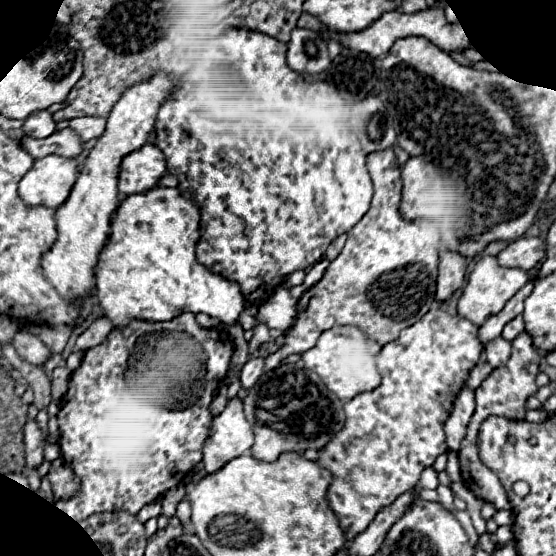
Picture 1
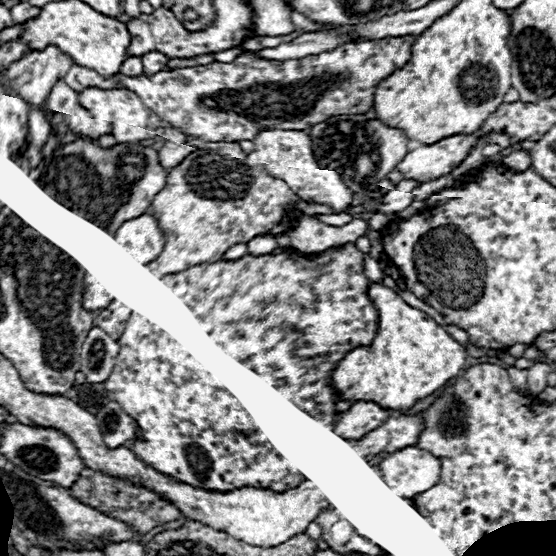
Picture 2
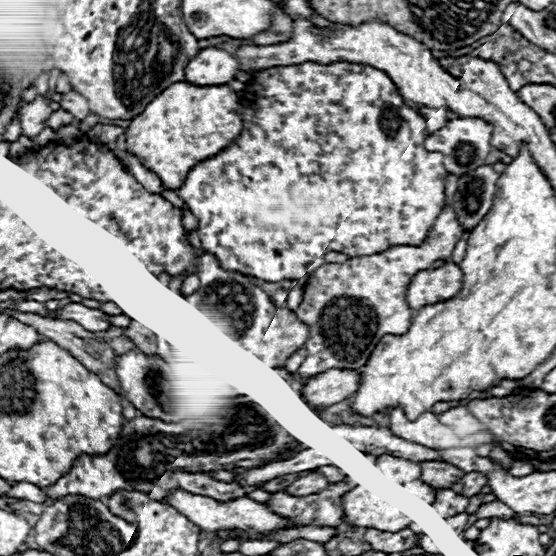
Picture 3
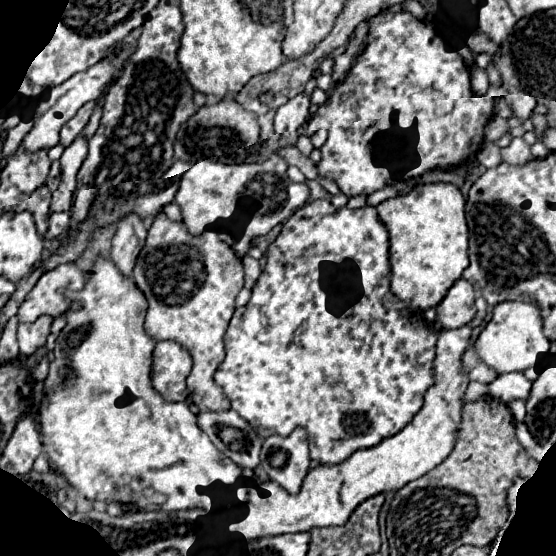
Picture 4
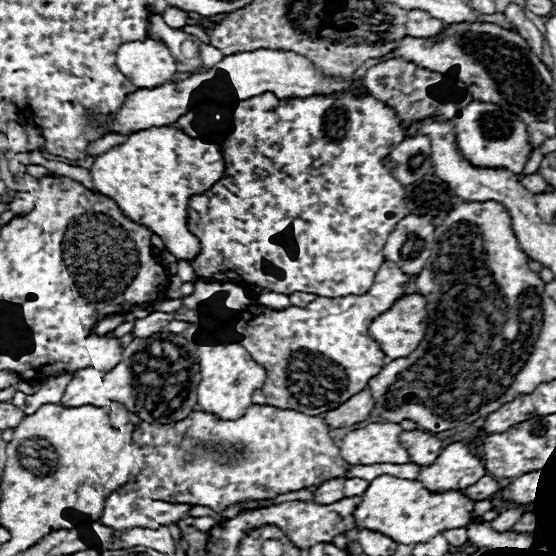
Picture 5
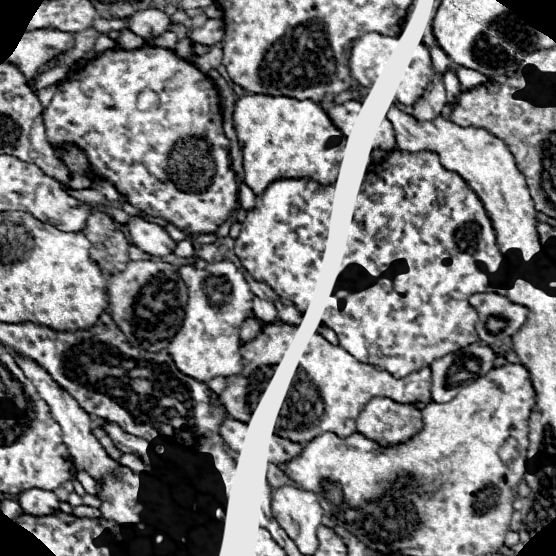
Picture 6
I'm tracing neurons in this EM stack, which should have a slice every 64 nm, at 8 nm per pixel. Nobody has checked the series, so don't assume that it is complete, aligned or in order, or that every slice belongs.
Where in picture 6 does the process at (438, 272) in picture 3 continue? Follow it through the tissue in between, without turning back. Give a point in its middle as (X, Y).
(388, 424)

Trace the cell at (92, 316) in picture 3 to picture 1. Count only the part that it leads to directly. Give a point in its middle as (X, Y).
(251, 371)

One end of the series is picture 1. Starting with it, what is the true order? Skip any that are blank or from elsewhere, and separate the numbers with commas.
1, 5, 2, 6, 4, 3

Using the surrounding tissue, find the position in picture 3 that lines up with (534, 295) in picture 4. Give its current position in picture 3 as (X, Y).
(171, 7)

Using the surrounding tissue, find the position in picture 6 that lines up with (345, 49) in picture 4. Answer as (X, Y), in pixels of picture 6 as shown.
(74, 166)

